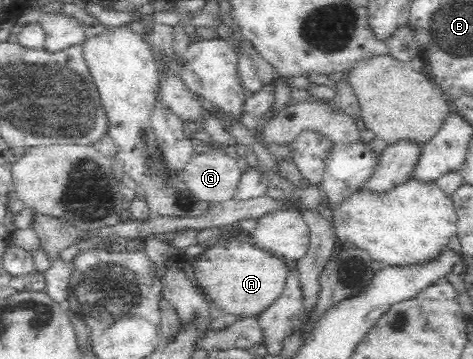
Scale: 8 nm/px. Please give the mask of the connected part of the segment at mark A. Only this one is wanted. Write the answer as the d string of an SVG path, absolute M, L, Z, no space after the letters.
M242 238L206 245L193 253L192 262L196 287L215 311L254 319L280 296L291 267L284 259Z

